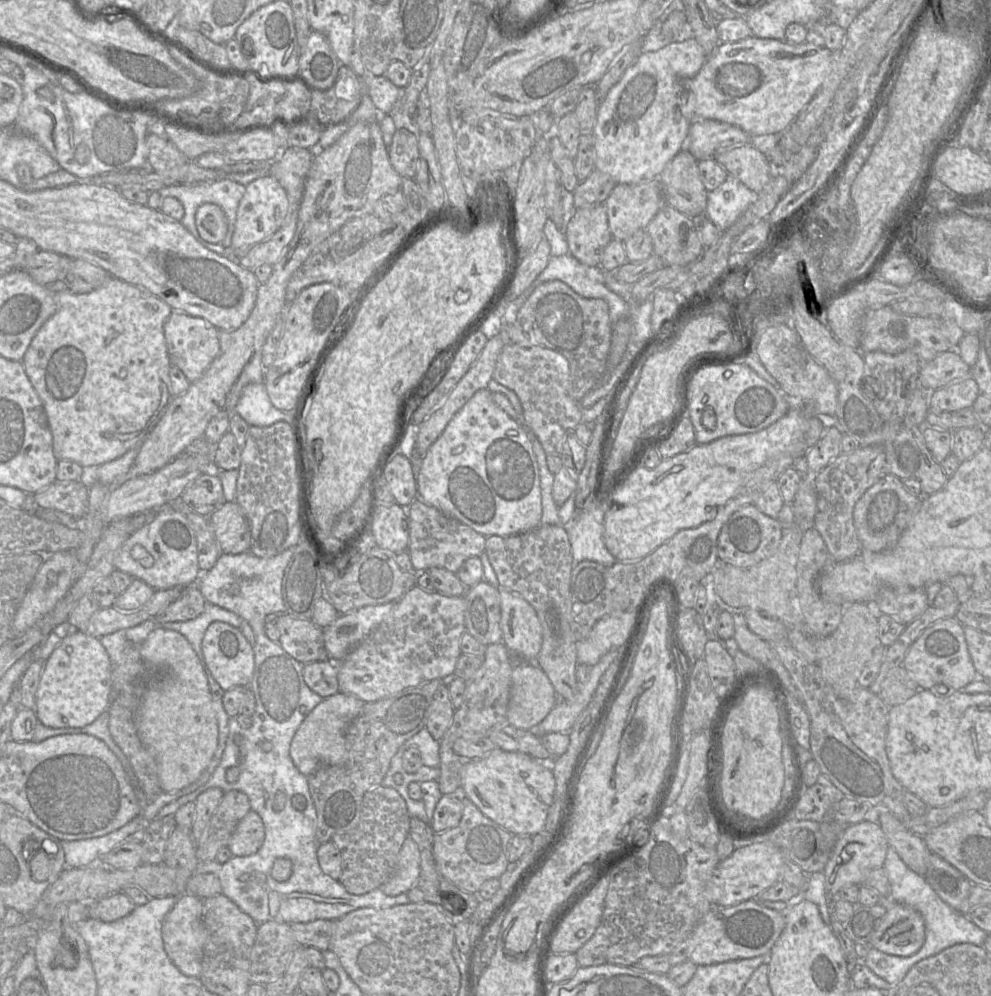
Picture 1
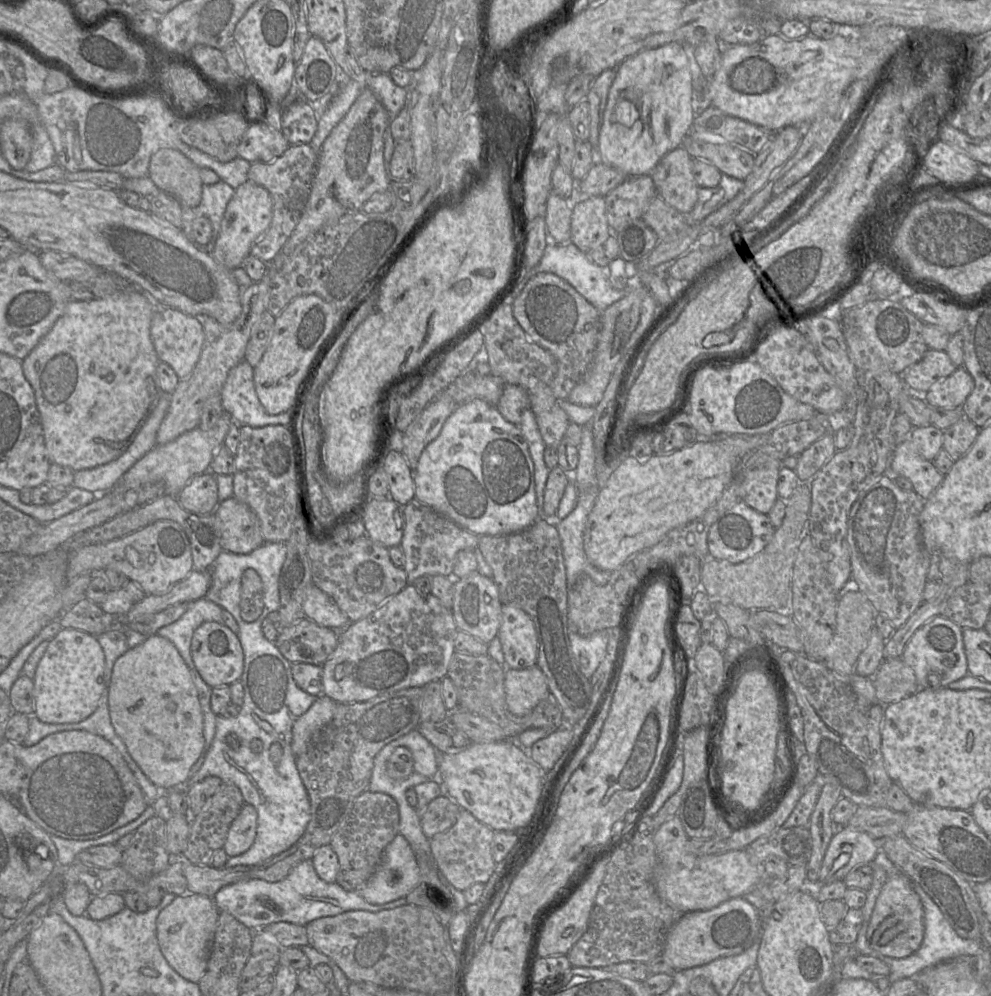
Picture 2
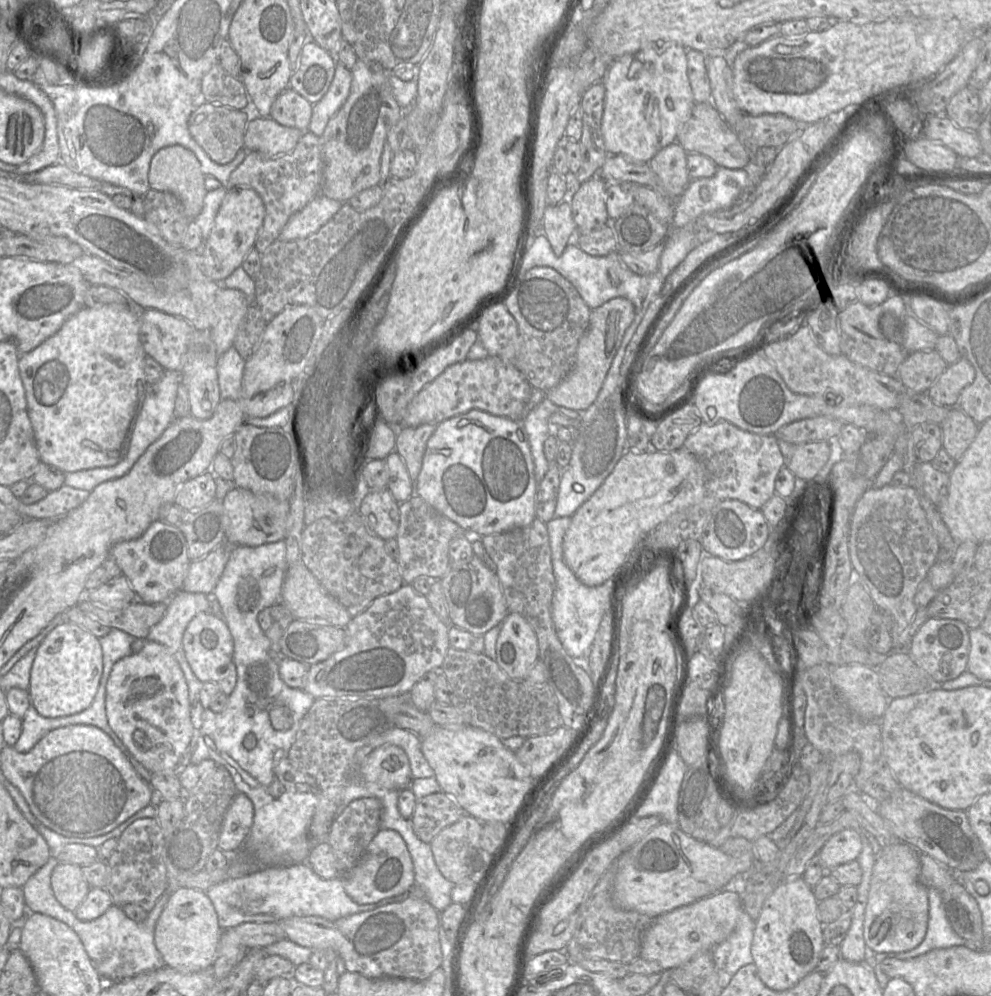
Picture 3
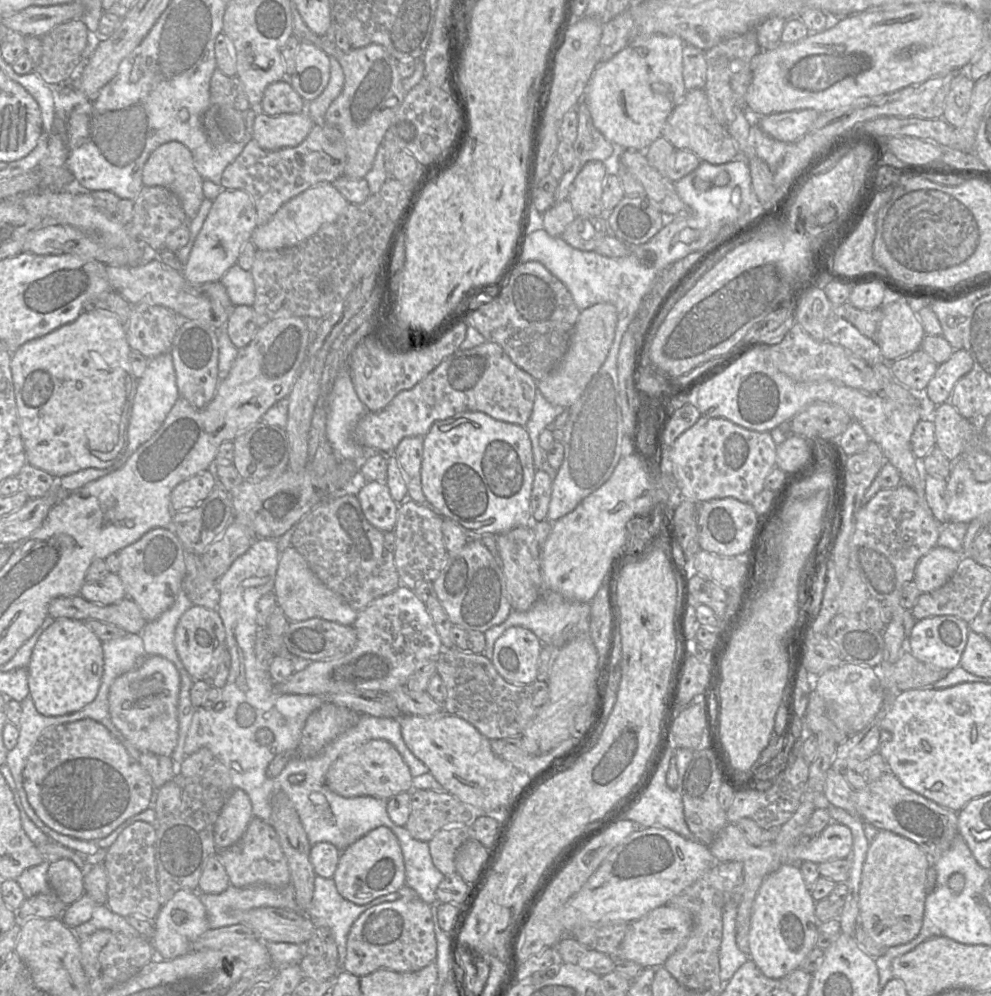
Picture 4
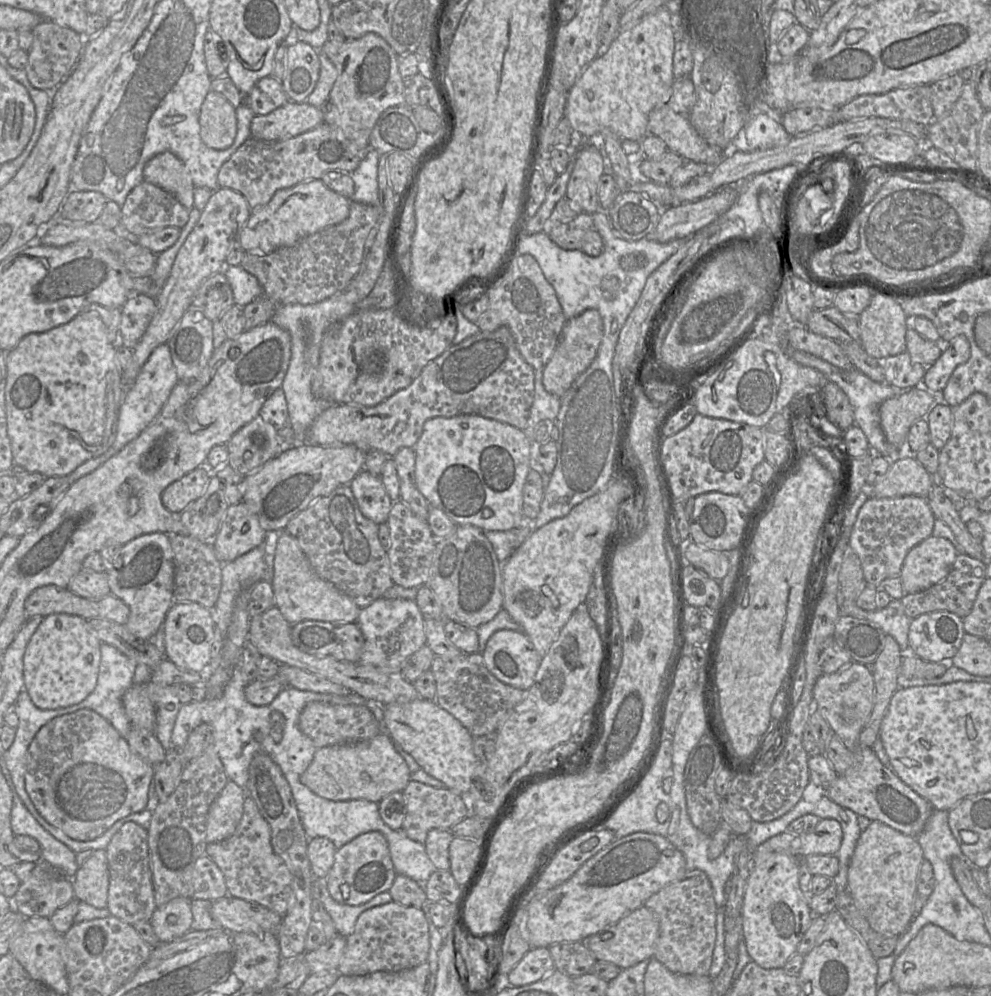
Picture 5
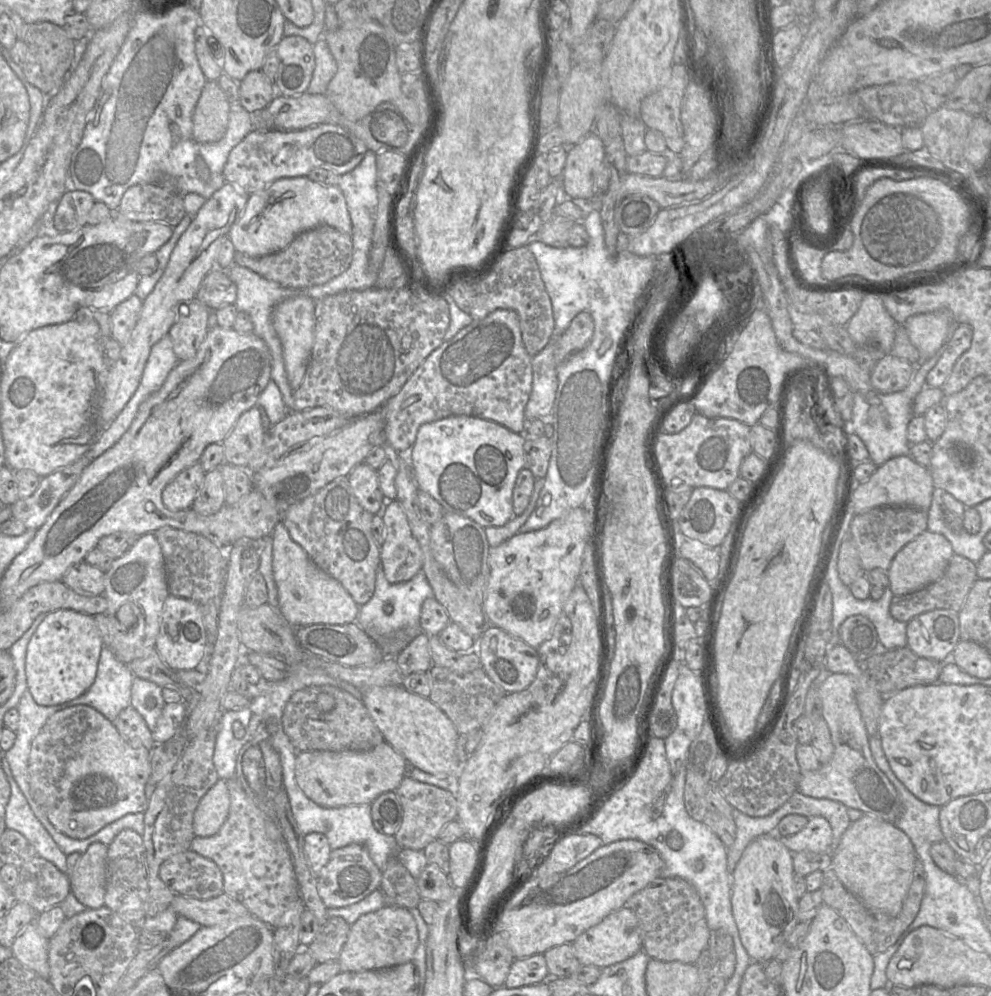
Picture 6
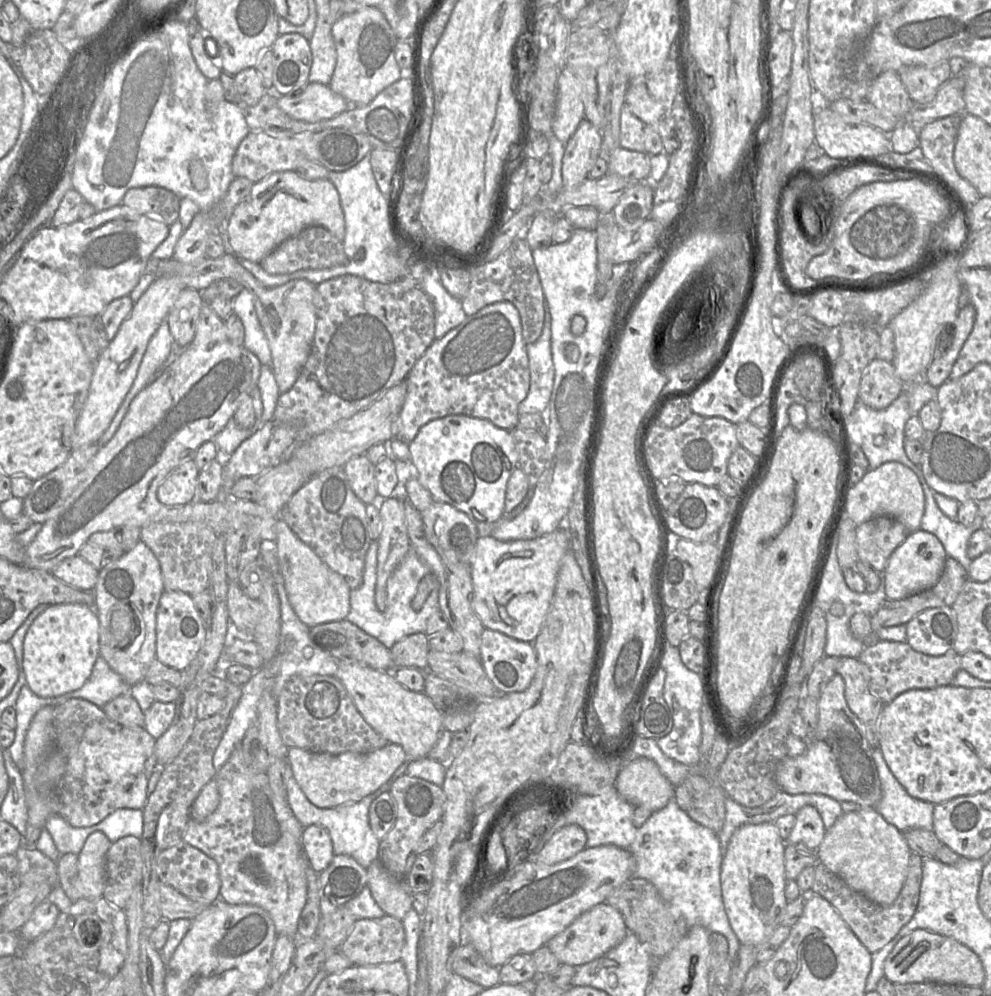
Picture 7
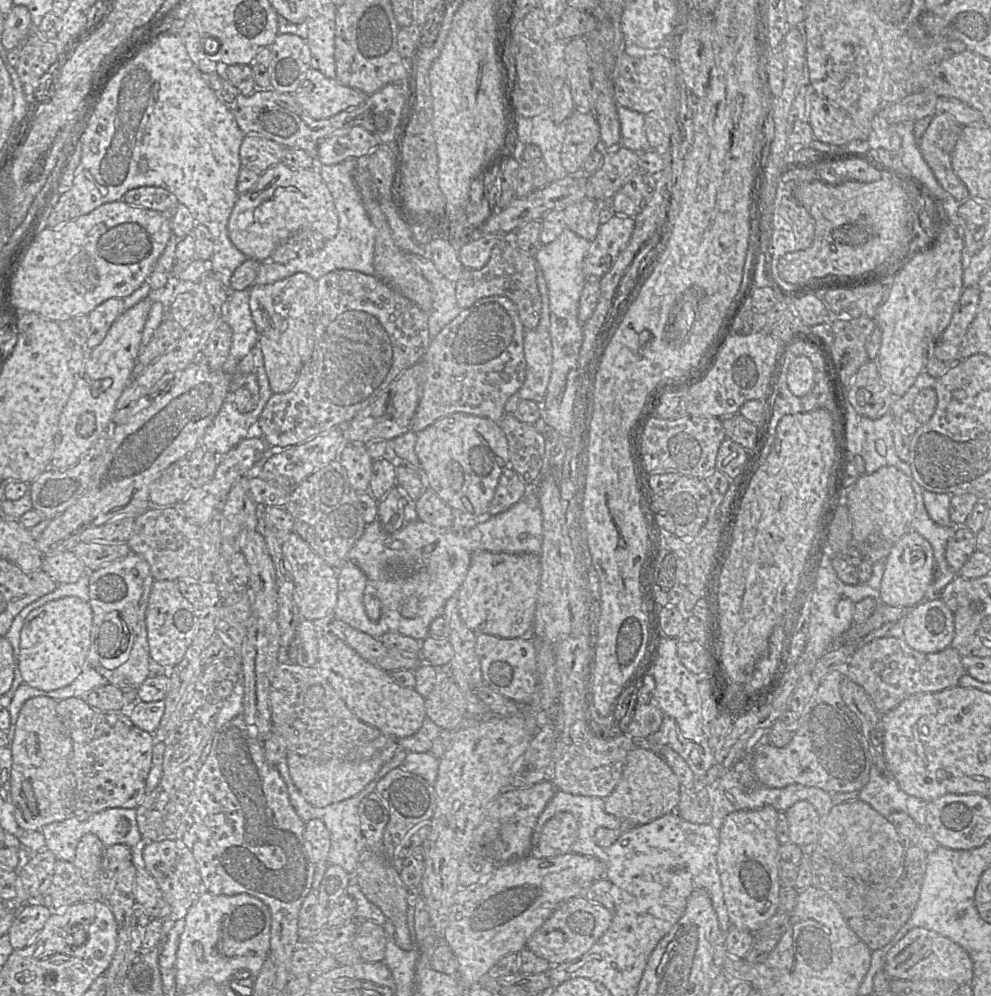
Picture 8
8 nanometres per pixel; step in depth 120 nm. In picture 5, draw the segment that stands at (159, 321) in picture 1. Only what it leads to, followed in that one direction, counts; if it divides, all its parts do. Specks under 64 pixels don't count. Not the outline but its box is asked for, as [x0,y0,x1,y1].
[5,314,127,477]

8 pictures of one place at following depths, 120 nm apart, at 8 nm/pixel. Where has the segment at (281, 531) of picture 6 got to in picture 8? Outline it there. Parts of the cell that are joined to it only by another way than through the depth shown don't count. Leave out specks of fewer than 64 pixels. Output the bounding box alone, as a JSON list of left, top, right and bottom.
[282,532,338,622]

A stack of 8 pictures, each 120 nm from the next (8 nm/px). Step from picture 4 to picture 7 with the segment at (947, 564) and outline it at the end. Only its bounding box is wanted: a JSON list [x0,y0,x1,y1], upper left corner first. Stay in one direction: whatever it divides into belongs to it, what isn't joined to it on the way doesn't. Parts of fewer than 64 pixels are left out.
[885,528,947,600]

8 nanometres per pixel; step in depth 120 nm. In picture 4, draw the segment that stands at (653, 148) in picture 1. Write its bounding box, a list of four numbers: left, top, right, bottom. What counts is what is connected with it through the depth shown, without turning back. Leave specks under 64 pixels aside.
[581,36,687,151]

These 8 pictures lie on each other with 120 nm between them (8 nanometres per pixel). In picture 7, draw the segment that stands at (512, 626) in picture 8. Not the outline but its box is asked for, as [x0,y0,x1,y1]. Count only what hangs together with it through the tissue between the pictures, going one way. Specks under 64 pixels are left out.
[471,524,569,643]

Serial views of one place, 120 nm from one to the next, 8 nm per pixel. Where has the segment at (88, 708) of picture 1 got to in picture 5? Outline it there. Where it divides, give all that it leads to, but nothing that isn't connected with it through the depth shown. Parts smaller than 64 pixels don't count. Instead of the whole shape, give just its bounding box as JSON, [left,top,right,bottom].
[23,613,100,710]

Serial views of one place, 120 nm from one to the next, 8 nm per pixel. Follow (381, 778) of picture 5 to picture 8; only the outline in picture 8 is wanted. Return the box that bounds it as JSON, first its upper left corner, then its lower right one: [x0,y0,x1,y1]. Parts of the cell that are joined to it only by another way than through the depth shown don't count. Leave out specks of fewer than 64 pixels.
[286,740,400,808]

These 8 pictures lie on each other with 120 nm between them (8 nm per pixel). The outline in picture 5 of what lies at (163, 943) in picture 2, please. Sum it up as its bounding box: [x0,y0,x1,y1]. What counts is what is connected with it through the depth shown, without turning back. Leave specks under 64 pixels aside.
[149,897,193,943]

